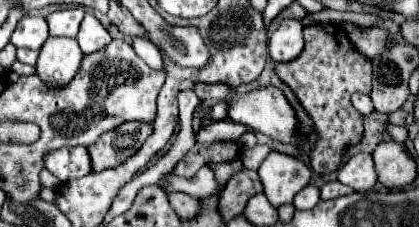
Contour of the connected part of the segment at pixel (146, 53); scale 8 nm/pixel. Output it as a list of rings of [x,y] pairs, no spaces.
[[[134,38],[134,40],[132,40],[132,48],[136,50],[136,54],[138,54],[150,68],[162,70],[162,56],[160,56],[158,48],[156,48],[148,38]]]

